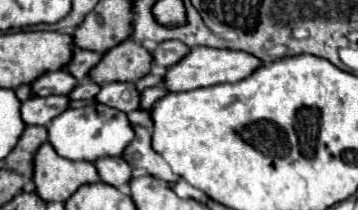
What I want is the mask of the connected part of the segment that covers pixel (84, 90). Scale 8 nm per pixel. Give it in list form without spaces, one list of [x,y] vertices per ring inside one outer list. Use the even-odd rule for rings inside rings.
[[[80,81],[74,91],[68,95],[68,99],[72,101],[80,101],[80,99],[92,99],[96,93],[98,93],[98,87],[96,83],[90,83],[90,81]]]

